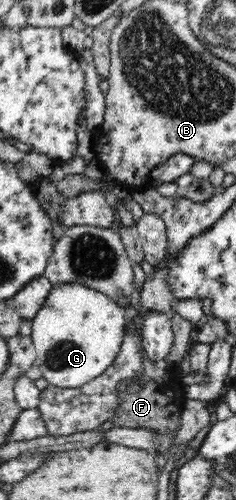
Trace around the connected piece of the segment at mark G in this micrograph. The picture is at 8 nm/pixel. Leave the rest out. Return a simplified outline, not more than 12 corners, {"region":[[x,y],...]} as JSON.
{"region":[[55,285],[32,320],[48,385],[76,389],[122,349],[125,307]]}

